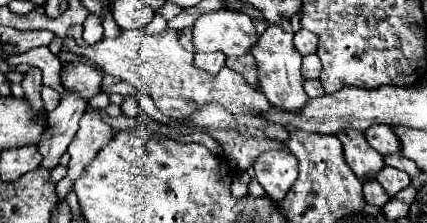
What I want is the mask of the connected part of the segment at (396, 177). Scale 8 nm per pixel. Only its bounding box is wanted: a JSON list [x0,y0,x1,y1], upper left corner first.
[375,166,411,196]

